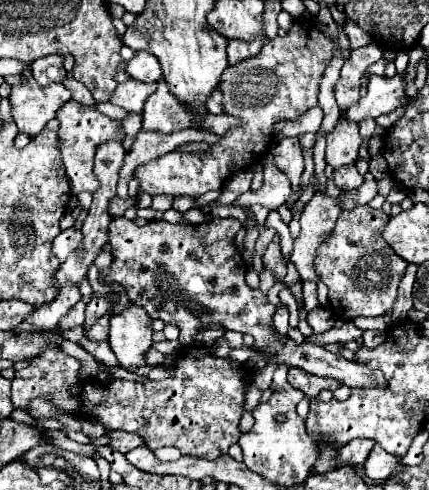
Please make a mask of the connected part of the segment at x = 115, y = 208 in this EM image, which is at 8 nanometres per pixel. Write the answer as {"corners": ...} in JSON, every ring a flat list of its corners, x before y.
{"corners":[[116,197,116,199,112,199,112,203,110,203,110,215,124,215,124,211,130,207,134,203,134,199,132,197,128,197,128,199,120,199,120,197]]}

